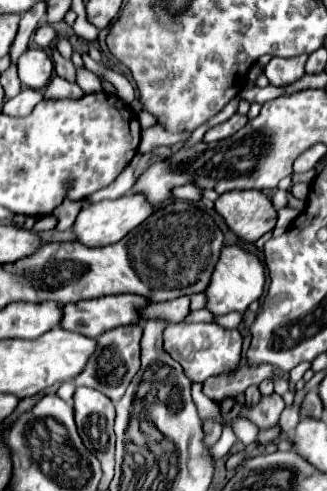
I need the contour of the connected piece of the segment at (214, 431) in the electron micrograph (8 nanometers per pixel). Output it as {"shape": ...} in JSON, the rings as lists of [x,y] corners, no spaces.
{"shape":[[[206,421],[204,423],[204,447],[212,447],[220,439],[220,433],[222,433],[222,427],[218,423]]]}

